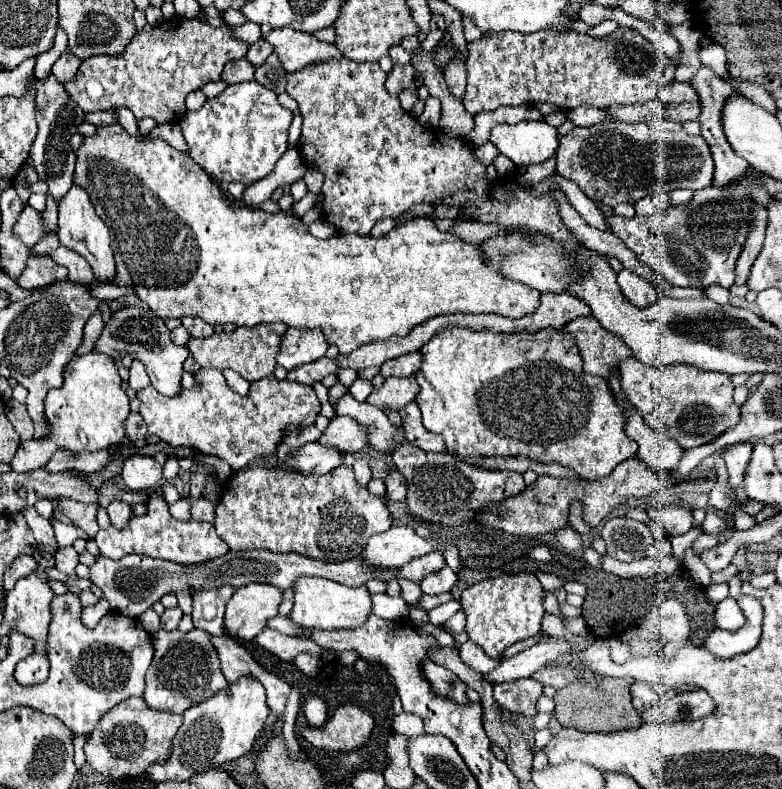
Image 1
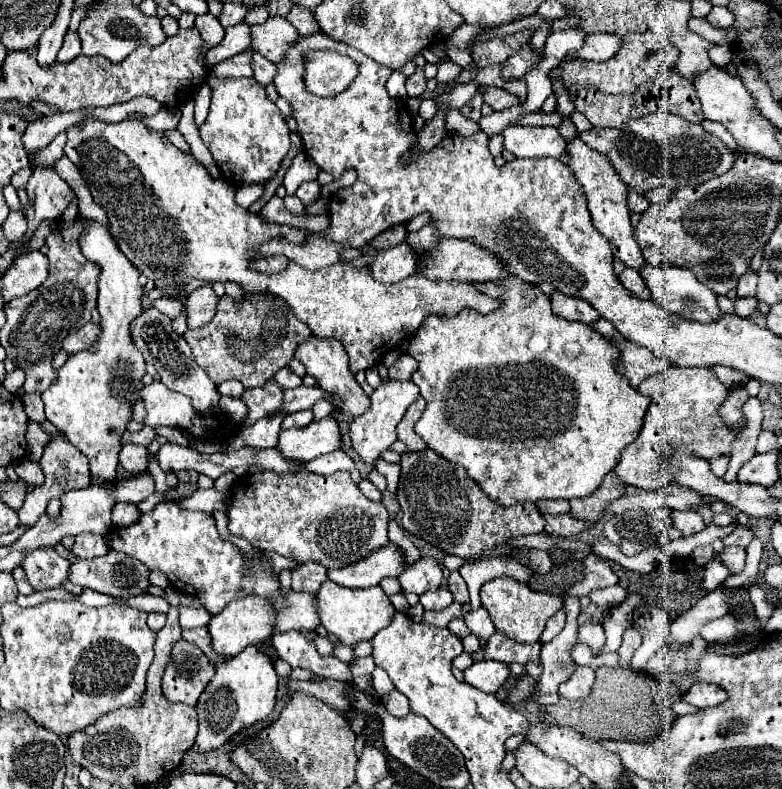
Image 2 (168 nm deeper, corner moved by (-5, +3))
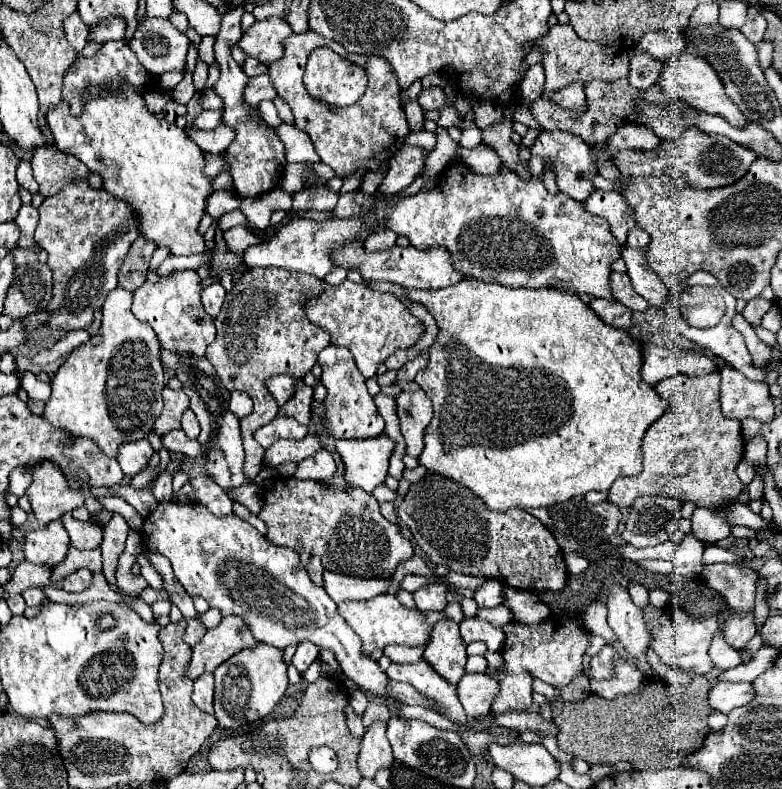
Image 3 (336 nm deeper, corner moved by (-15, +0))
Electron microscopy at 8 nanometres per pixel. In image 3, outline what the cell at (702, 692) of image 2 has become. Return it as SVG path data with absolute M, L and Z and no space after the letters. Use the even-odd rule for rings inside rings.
M717 682L707 700L711 702L711 708L715 708L717 712L723 712L727 714L729 710L737 708L737 706L745 706L753 700L755 696L755 690L751 684L745 684L745 682Z

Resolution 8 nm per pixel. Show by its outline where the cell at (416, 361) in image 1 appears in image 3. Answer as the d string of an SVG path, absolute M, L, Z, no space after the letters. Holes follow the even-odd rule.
M419 356L419 358L413 358L413 360L409 360L403 368L399 368L399 372L397 372L397 380L405 380L405 382L411 382L413 378L415 378L415 374L423 368L427 364L427 358L423 358L423 356Z

